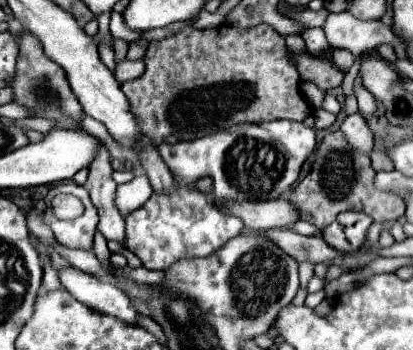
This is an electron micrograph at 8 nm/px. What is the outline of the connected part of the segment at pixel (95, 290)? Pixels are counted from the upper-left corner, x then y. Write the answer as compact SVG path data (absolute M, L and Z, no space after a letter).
M62 267L58 275L60 275L62 287L68 289L78 301L86 303L90 309L102 311L106 315L114 315L124 323L136 325L138 313L130 297L110 281L78 271L76 267Z

